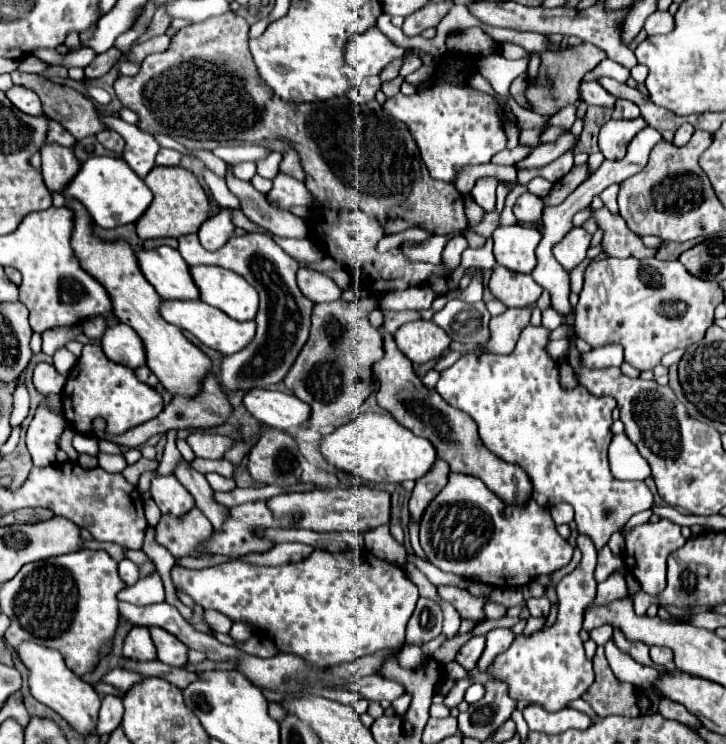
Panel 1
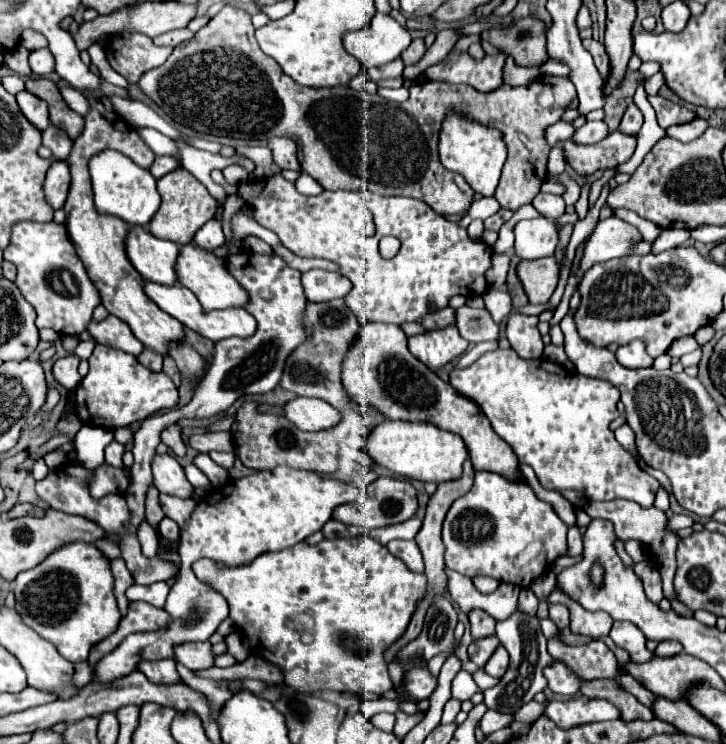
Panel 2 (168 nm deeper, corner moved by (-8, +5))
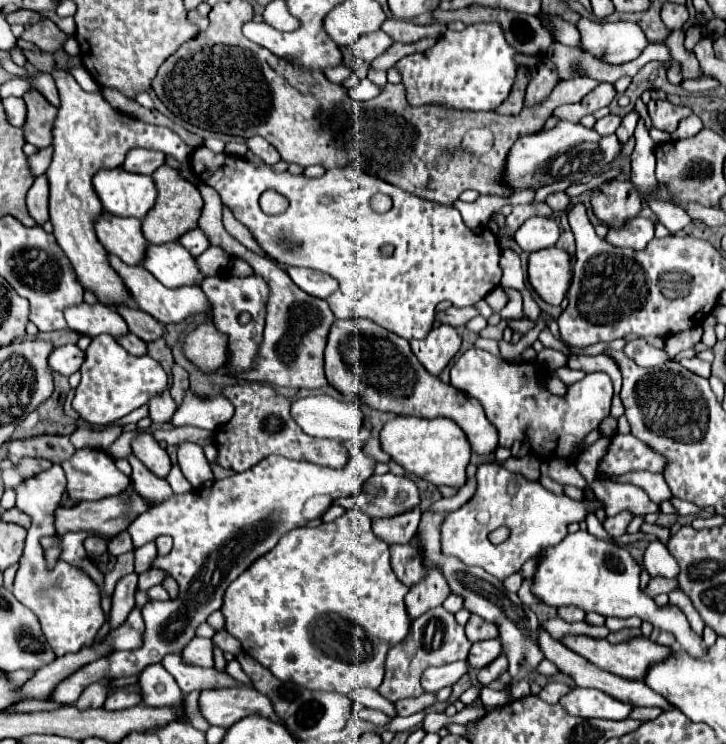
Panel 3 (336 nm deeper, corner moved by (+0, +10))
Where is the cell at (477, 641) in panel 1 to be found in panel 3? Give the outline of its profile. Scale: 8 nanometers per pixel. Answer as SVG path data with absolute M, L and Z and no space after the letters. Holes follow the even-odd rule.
M495 638L495 640L485 640L485 642L475 642L471 646L471 652L469 652L469 666L479 672L481 668L485 668L485 664L493 662L497 656L501 656L501 640Z

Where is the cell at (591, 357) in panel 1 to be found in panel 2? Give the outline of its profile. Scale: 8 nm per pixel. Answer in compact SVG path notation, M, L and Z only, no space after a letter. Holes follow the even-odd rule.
M631 341L629 345L623 345L615 353L617 361L625 365L627 369L639 369L639 367L651 367L653 359L645 353L645 345L641 341Z

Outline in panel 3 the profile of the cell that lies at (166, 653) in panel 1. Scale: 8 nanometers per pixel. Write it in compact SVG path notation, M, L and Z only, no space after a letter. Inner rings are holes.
M193 638L183 648L183 660L187 664L213 668L213 642L209 638Z

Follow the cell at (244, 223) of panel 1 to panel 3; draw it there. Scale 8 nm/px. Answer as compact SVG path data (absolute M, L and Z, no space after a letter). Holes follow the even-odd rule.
M163 164L161 168L155 170L153 180L157 184L159 196L155 202L155 208L145 216L143 220L143 234L147 236L145 240L149 244L165 244L165 242L175 242L179 240L179 236L183 236L185 232L197 228L197 220L203 208L203 198L197 190L197 186L193 186L191 182L183 180L179 176L179 172L167 164Z

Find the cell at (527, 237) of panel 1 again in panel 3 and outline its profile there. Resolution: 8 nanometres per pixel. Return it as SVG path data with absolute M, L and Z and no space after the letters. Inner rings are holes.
M531 216L515 234L515 242L525 252L537 252L541 248L551 248L559 240L559 224L553 218Z

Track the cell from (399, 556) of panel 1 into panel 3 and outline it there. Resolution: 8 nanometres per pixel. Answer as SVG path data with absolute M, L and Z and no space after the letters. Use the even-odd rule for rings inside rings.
M393 544L391 546L391 566L397 578L409 588L419 584L427 574L421 564L419 552L411 544Z

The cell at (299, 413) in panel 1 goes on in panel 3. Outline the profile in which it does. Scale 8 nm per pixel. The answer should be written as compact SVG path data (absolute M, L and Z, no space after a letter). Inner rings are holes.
M331 396L297 398L291 406L291 416L303 432L317 438L355 440L363 428L361 408Z

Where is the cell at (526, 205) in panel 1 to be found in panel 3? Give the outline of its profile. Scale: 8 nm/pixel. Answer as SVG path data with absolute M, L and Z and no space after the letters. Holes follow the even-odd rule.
M553 192L547 196L547 204L551 206L551 210L567 210L571 198L567 192Z

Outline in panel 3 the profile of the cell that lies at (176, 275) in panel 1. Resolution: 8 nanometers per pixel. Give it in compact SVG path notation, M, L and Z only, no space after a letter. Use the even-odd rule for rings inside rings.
M103 210L101 216L97 216L95 232L109 254L119 256L125 264L141 266L147 248L147 240L141 232L141 220L117 218Z

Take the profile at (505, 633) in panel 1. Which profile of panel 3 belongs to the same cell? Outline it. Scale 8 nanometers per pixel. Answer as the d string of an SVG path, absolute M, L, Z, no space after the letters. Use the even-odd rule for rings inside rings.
M499 656L495 662L491 662L487 668L479 670L477 672L477 680L483 684L483 686L489 686L491 682L495 682L503 672L507 670L507 660L505 656Z

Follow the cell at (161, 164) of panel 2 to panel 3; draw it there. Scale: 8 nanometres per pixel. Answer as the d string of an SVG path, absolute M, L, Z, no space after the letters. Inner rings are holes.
M133 148L127 154L121 168L127 170L127 172L135 172L135 174L153 174L161 164L165 164L165 154L163 152Z

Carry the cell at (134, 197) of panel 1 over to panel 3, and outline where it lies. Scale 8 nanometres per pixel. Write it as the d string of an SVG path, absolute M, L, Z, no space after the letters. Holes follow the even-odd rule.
M123 168L99 170L93 176L93 186L103 208L115 216L143 220L157 200L157 188L151 176L131 174Z

